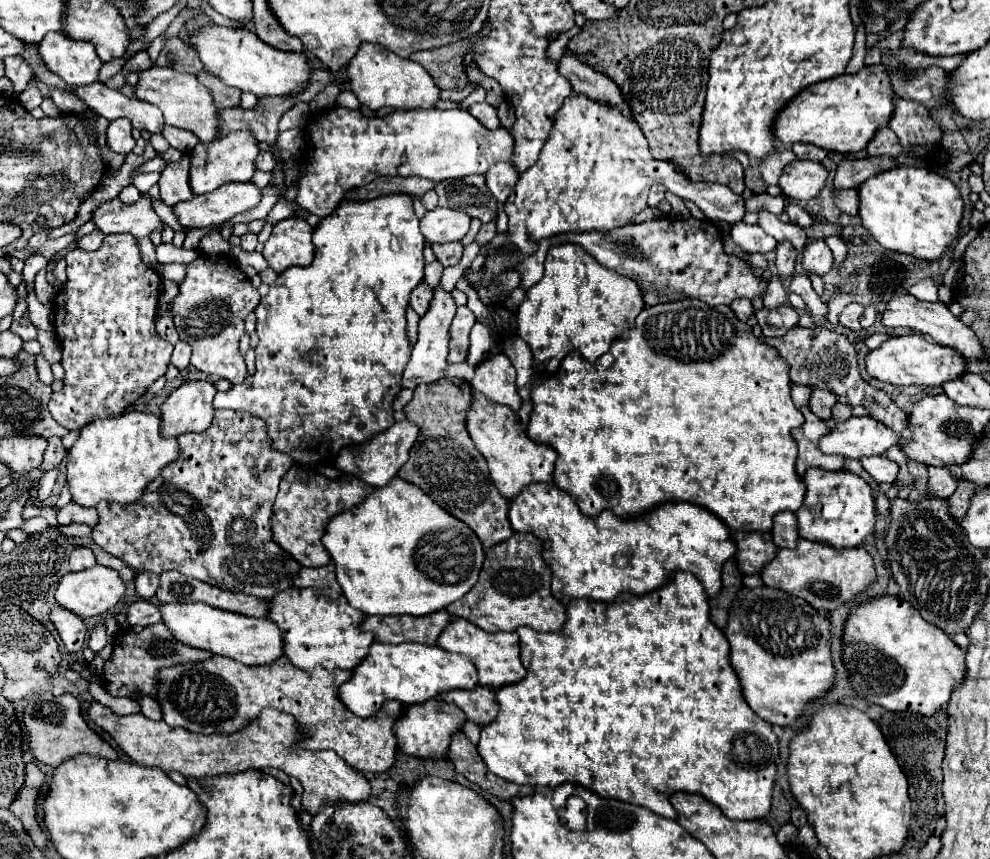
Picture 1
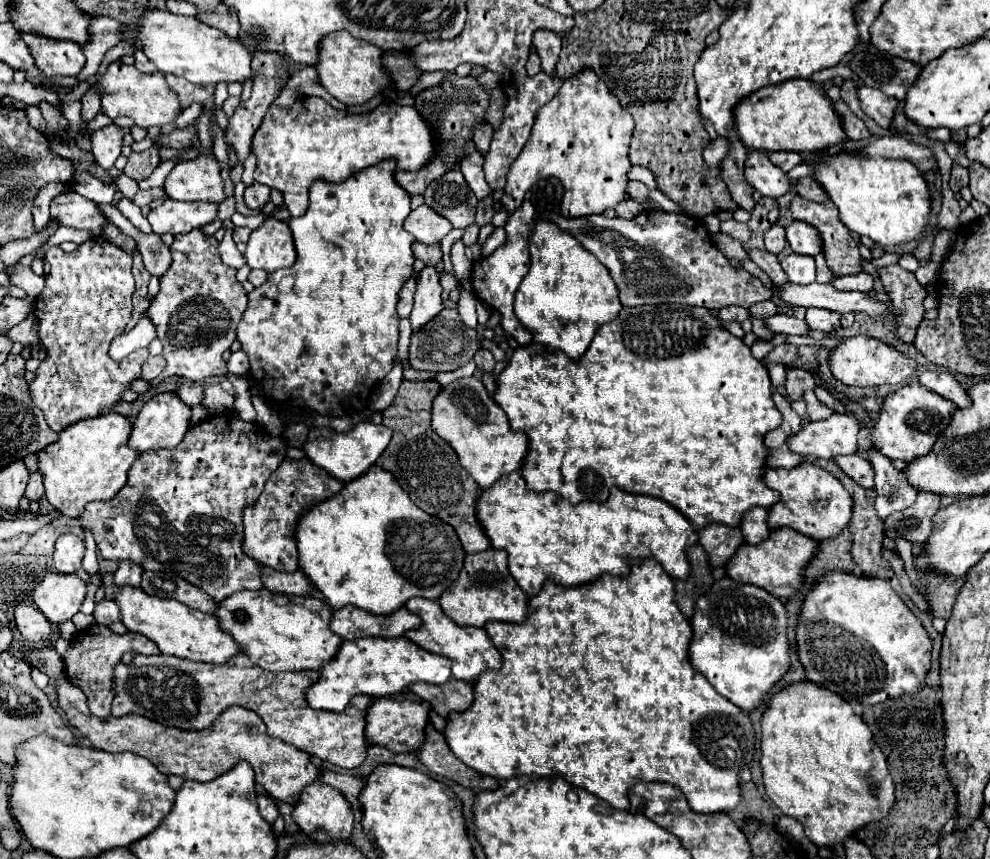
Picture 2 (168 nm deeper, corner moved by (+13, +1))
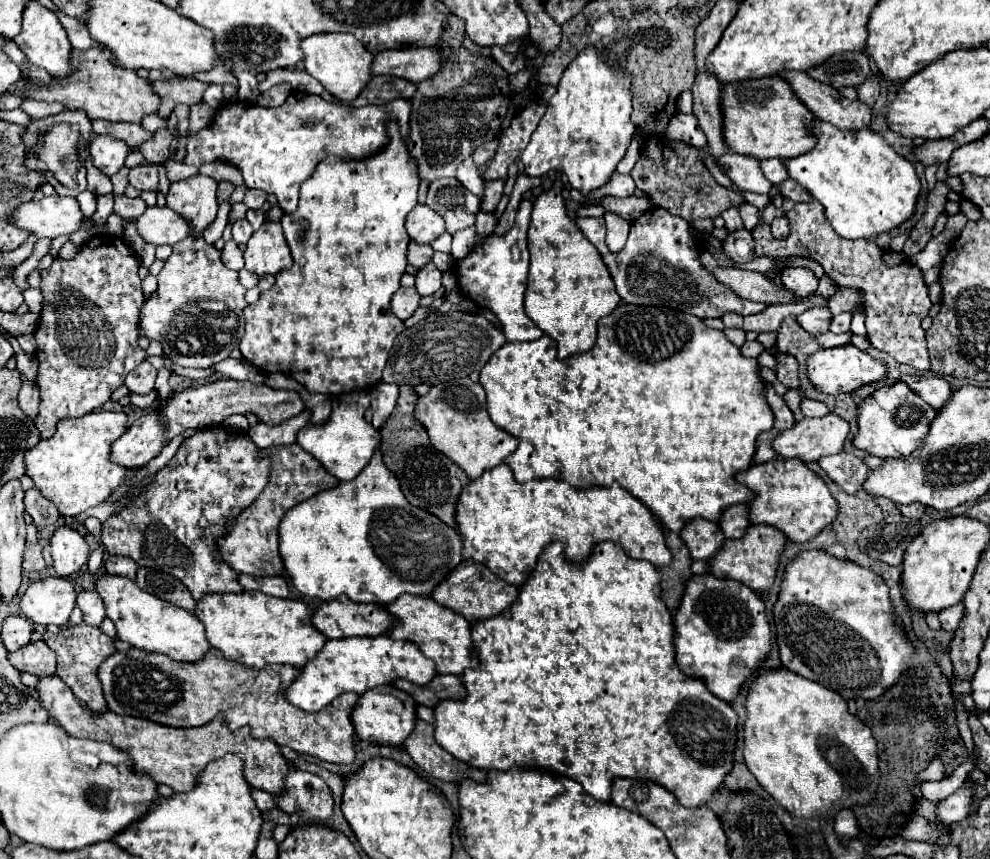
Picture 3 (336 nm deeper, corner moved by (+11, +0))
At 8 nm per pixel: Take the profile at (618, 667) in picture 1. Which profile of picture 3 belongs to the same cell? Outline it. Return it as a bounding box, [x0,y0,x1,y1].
[434,542,738,808]

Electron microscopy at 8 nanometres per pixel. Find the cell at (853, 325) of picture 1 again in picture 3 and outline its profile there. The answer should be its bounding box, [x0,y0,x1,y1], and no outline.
[796,308,832,336]

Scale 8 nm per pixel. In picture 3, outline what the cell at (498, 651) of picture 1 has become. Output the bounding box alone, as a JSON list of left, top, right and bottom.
[386,594,480,676]

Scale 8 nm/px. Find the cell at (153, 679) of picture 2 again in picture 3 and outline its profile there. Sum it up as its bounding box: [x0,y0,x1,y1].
[98,648,358,764]

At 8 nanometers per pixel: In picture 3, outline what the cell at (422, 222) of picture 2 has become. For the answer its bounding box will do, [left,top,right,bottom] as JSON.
[406,204,444,244]

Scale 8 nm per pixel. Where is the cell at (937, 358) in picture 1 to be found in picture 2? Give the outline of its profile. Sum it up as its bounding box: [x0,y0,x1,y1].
[830,335,918,387]

